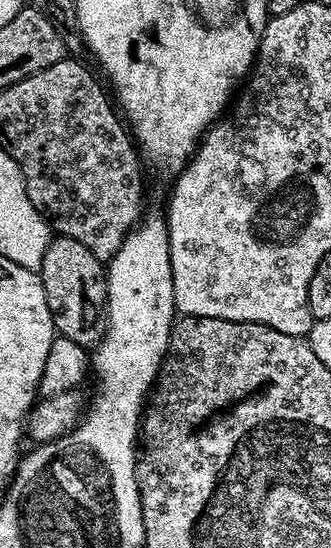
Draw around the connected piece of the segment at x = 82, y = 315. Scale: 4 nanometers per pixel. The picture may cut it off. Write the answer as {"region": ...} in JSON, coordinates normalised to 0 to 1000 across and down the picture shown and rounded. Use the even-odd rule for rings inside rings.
{"region":[[[181,427],[148,440],[115,498],[172,608],[236,631],[287,630],[302,617],[299,599],[284,597],[296,562],[323,549],[323,495],[311,476],[284,467],[275,451]]]}

